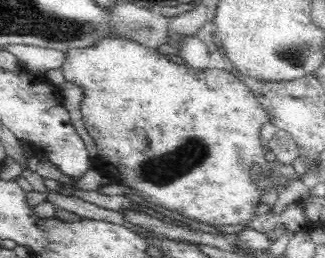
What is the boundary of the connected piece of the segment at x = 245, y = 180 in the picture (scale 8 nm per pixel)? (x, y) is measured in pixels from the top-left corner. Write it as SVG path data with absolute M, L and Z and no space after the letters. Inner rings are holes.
M103 41L89 48L69 50L66 54L62 72L66 81L75 83L83 89L84 99L80 102L80 111L85 128L93 137L97 147L96 160L103 166L113 166L117 170L117 176L122 178L121 184L135 189L147 201L157 206L181 213L199 222L209 225L247 224L252 216L250 214L252 206L260 199L262 193L259 184L268 180L272 169L272 164L265 158L265 148L261 141L261 126L269 122L269 117L249 88L241 86L233 78L233 74L224 69L210 69L201 76L193 76L188 70L165 58L164 55L156 54L154 50L145 50L130 42ZM139 136L143 136L145 142L143 146L139 144Z

